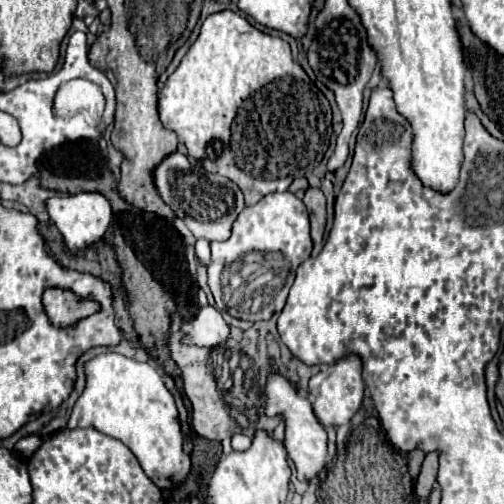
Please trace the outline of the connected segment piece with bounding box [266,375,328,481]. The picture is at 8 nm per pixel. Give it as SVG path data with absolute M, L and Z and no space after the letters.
M270 375L268 385L266 385L266 397L268 397L268 405L266 405L266 415L282 415L282 419L286 421L286 437L284 437L284 447L288 451L288 457L294 461L296 471L298 471L298 479L300 481L310 481L314 477L318 477L318 473L326 467L326 457L328 457L328 441L326 441L326 429L324 425L318 421L318 417L314 415L312 403L304 397L300 397L292 385L280 377L280 375Z

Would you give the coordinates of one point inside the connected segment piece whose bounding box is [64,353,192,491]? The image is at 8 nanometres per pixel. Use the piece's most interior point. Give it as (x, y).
(126, 399)

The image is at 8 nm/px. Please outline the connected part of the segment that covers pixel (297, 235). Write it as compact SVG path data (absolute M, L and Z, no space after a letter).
M290 191L284 193L270 193L262 197L256 205L244 207L244 211L232 223L232 235L226 241L212 241L210 243L212 255L208 265L208 285L216 299L220 311L228 311L226 303L222 301L222 285L220 275L226 265L240 259L248 251L280 251L290 261L290 273L310 257L312 253L312 239L310 239L310 225L308 225L308 211L304 203Z

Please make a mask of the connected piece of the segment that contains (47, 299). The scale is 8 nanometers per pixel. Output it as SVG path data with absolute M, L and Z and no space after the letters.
M48 287L42 295L42 305L50 323L56 327L72 327L80 319L86 319L92 313L100 311L98 301L80 297L74 291L60 287Z

